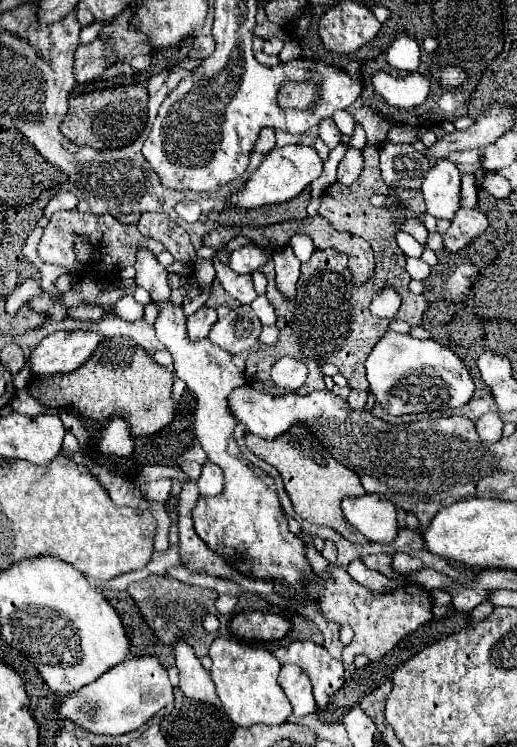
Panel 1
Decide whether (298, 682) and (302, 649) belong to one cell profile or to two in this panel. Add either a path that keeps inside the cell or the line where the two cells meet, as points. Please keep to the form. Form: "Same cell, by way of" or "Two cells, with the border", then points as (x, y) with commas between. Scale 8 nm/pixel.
Two cells, with the border (280, 666), (296, 664), (305, 672), (312, 682), (317, 712)

